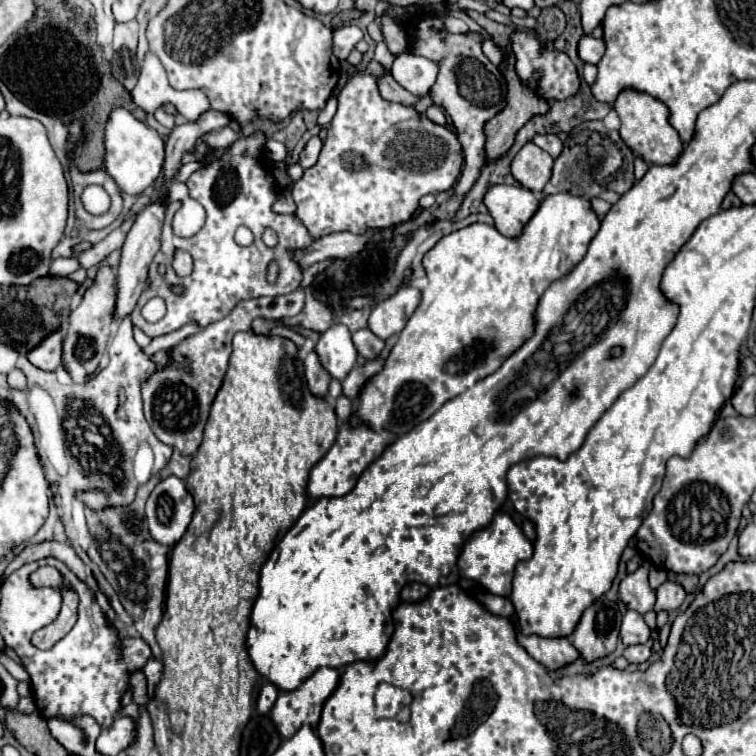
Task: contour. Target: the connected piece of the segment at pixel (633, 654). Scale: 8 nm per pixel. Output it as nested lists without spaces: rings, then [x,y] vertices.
[[[630,645],[630,647],[626,647],[624,657],[626,657],[630,663],[644,663],[644,661],[648,661],[648,657],[650,657],[650,649],[648,649],[646,645]]]

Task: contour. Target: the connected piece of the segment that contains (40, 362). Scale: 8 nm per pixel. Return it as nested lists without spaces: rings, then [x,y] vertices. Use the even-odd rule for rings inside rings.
[[[58,327],[48,337],[44,337],[44,341],[36,349],[32,349],[32,353],[28,353],[28,359],[44,371],[58,369],[62,365],[62,341],[62,327]]]

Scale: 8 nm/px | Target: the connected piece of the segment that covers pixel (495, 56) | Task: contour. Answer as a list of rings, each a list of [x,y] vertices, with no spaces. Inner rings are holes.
[[[486,39],[484,45],[482,45],[482,49],[484,49],[484,55],[486,55],[494,65],[498,65],[498,63],[502,61],[502,51],[492,43],[492,39]]]

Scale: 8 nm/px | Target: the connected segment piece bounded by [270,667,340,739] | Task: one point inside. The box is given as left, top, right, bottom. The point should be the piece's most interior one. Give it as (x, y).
(302, 706)

